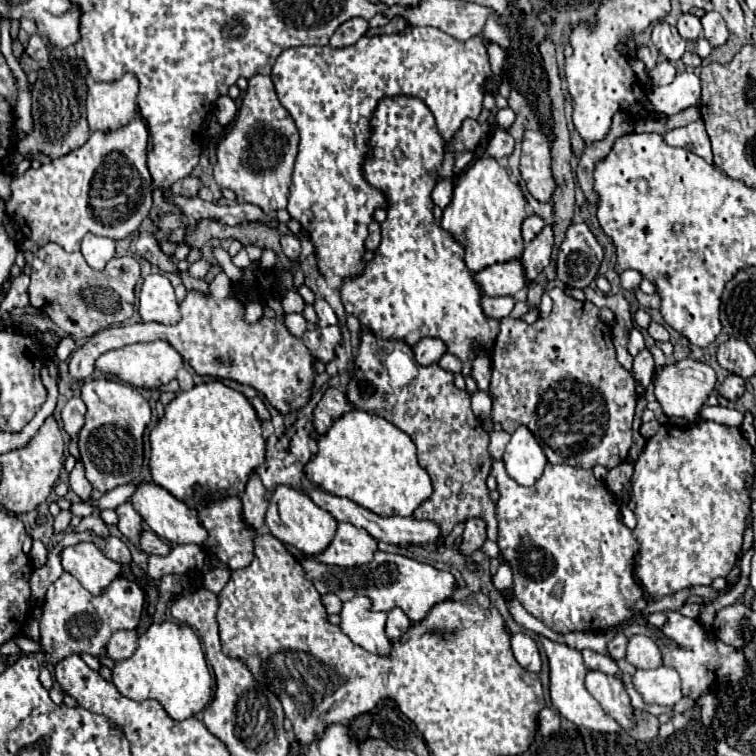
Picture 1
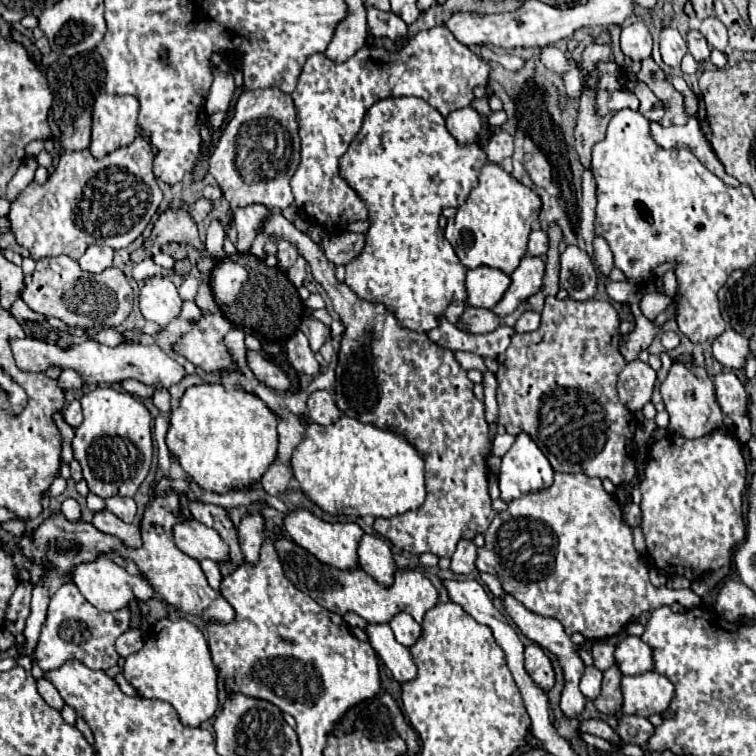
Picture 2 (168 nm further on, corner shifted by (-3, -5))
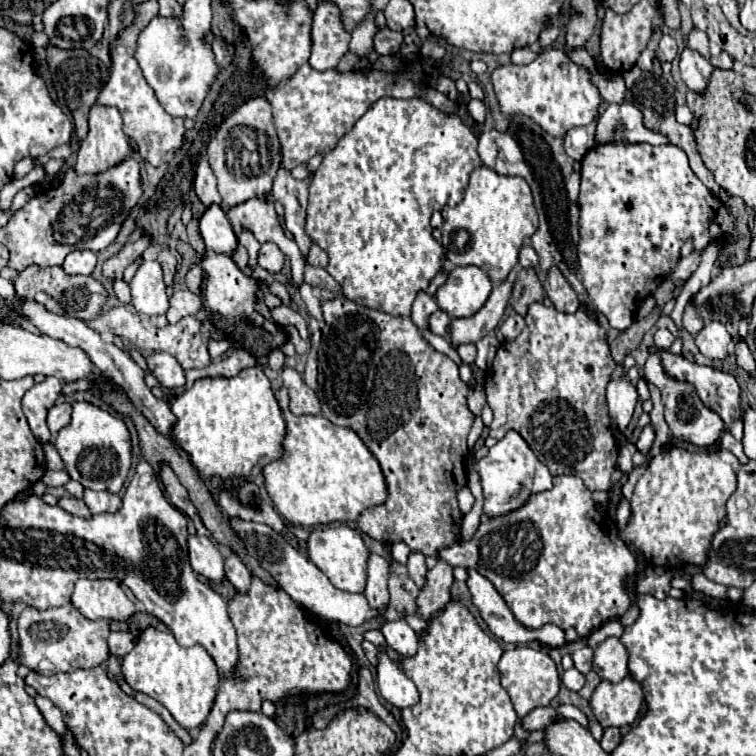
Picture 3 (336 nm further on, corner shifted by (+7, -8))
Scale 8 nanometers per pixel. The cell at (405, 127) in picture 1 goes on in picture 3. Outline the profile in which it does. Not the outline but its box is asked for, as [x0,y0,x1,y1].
[306,96,482,316]

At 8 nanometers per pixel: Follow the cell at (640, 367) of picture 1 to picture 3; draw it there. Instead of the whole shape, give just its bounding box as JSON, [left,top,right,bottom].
[606,374,638,430]

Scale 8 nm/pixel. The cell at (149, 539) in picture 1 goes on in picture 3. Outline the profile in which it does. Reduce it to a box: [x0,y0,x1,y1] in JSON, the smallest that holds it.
[58,496,90,516]

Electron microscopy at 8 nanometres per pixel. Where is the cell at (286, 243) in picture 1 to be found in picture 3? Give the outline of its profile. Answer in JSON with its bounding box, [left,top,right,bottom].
[258,242,286,274]

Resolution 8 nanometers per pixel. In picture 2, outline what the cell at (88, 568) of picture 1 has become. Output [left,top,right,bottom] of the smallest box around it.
[72,555,154,611]

